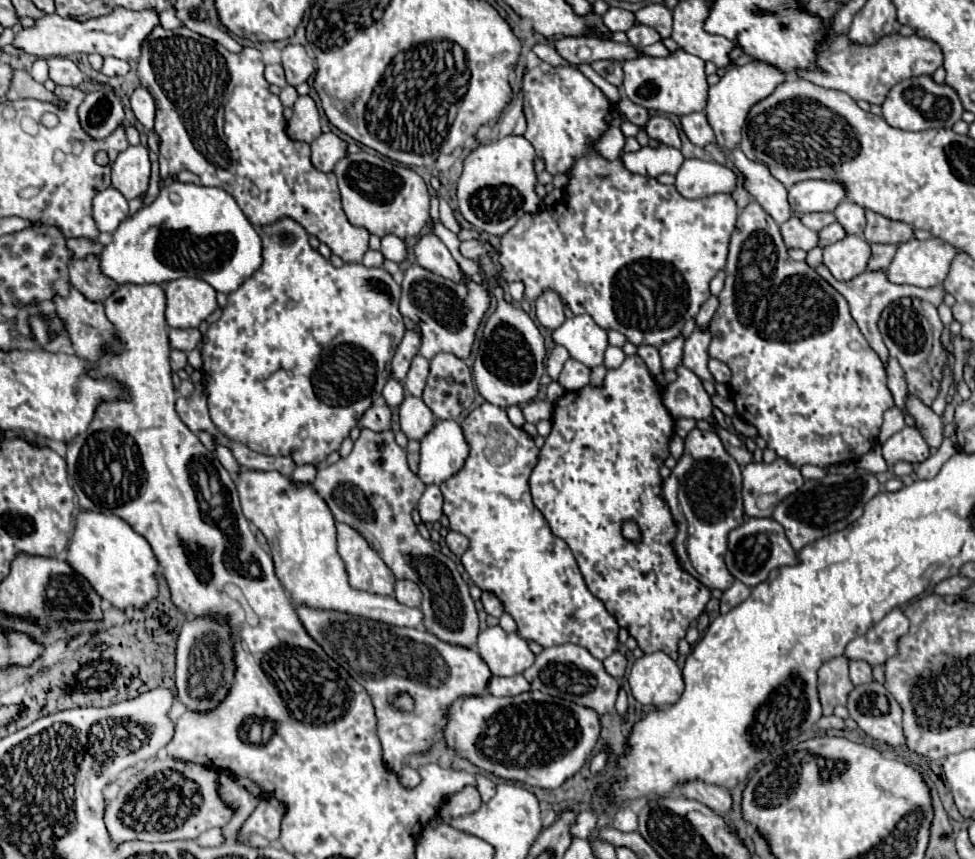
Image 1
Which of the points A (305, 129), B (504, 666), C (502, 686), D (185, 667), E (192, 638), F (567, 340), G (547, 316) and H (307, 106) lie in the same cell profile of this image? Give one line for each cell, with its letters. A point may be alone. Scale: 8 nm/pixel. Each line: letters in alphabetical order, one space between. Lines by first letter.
A H
B
C
D E
F
G

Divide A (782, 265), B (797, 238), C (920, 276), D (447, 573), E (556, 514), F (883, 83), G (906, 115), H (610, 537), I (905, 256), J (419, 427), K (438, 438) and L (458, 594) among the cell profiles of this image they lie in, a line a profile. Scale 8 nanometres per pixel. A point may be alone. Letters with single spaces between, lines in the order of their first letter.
A
B
C I
D L
E H
F
G
J
K

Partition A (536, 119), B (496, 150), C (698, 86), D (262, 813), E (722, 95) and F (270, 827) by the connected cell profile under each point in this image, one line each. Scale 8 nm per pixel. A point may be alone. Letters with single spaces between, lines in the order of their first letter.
A
B
C
D F
E

